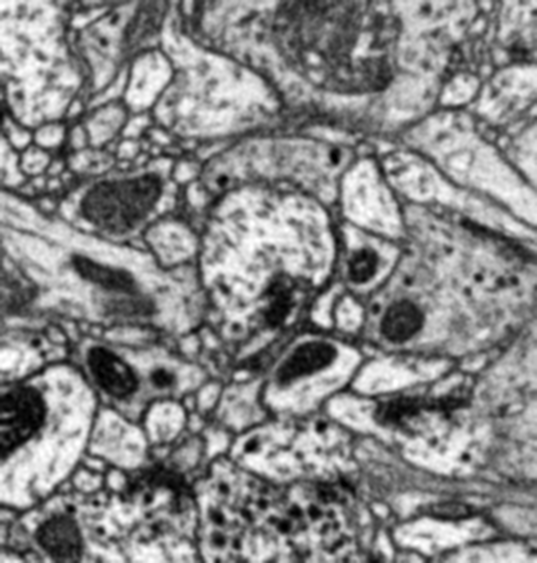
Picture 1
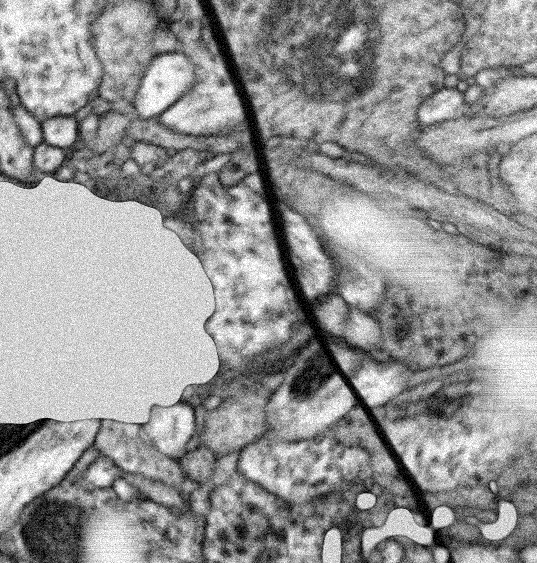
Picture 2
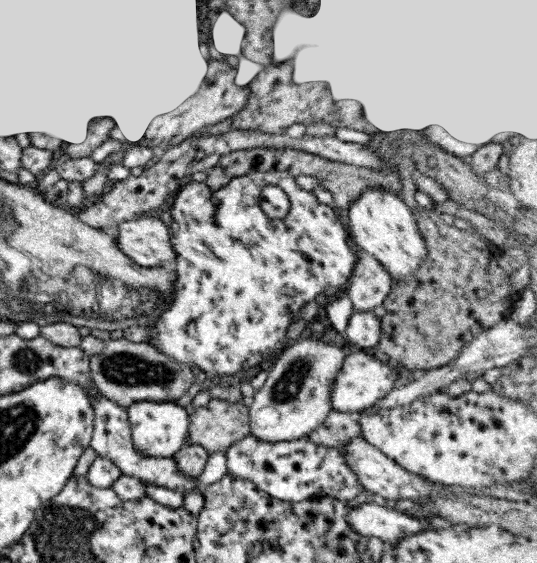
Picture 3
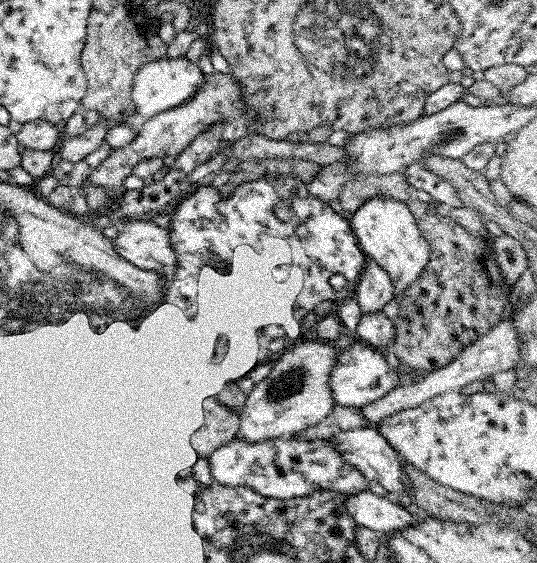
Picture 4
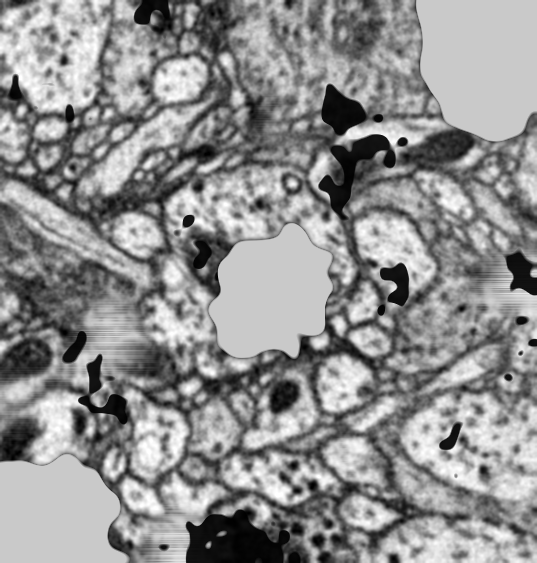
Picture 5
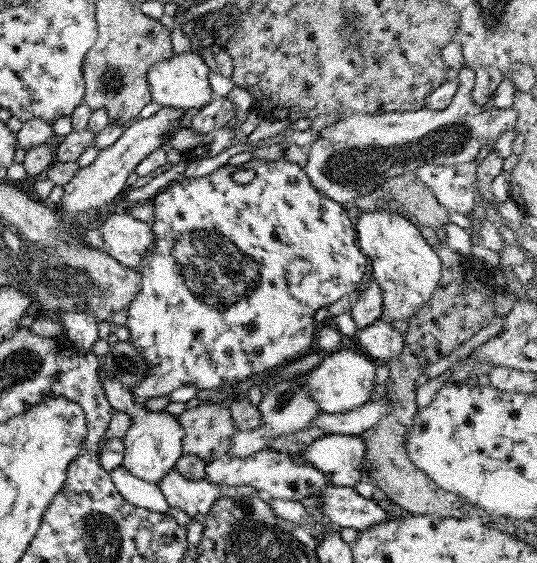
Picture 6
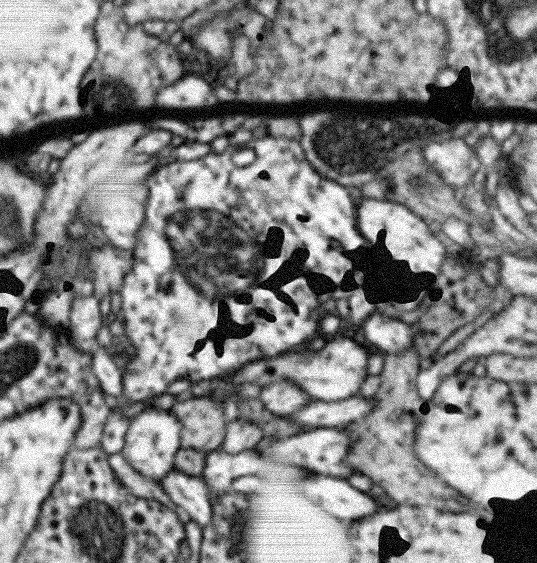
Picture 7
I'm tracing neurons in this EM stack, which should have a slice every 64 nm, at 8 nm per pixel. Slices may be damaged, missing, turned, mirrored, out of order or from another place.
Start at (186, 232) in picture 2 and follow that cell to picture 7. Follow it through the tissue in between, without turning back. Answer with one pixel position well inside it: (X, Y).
(119, 217)

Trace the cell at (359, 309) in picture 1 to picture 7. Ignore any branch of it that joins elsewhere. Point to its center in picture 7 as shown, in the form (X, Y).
(390, 335)

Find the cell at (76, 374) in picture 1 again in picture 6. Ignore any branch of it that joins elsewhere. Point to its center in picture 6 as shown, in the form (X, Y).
(24, 462)

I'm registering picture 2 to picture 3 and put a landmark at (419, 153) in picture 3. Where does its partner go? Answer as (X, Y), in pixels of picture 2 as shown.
(397, 163)

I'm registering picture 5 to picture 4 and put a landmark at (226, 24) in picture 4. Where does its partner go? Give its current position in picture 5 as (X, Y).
(231, 18)

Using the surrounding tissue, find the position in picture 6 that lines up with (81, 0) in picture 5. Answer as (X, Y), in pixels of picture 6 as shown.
(63, 3)

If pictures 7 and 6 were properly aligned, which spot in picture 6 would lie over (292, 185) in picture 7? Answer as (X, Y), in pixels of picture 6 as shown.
(294, 204)

